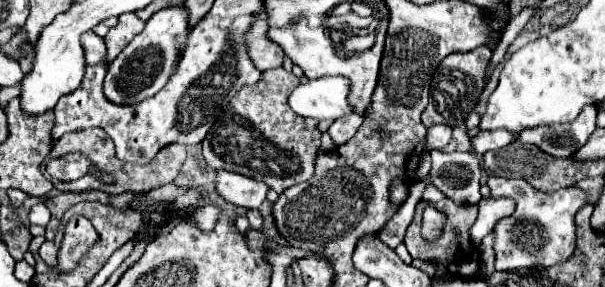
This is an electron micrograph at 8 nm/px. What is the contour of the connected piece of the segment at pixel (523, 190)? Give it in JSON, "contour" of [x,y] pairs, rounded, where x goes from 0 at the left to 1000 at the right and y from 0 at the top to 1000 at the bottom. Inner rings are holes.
{"contour":[[[810,613],[810,683],[843,683],[853,704],[853,739],[817,787],[817,885],[820,941],[856,941],[856,934],[906,934],[939,906],[949,885],[952,815],[949,753],[972,711],[969,676],[955,655],[929,655],[916,669],[886,662],[866,620],[826,620]]]}

